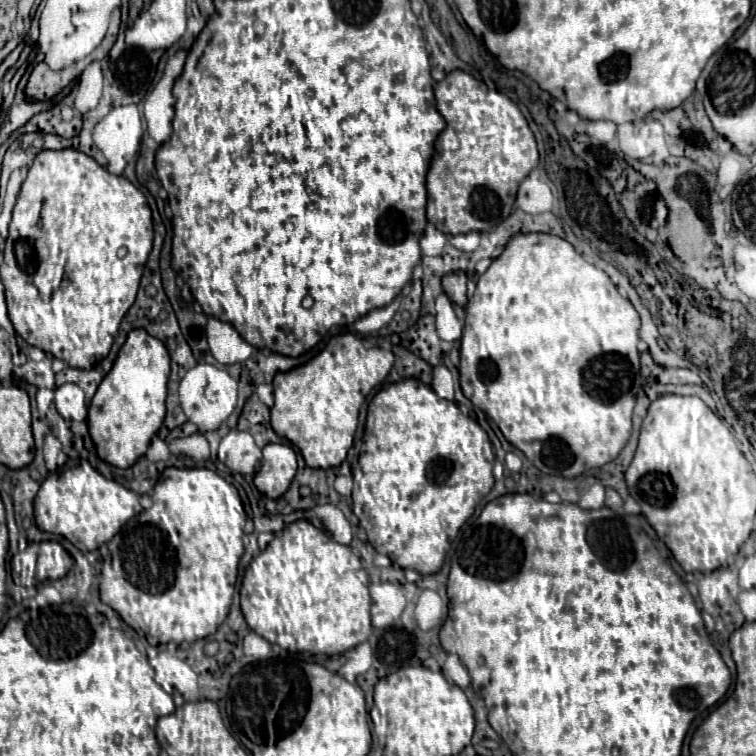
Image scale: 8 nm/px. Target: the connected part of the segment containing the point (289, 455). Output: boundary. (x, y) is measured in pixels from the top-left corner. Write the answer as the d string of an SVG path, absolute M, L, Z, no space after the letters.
M267 444L263 448L263 460L255 472L253 484L267 498L281 498L297 472L297 454L287 444Z

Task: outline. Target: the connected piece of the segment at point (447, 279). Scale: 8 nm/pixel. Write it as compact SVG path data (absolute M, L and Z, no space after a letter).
M451 272L443 276L443 290L445 294L459 306L465 306L467 302L467 276L465 272Z

